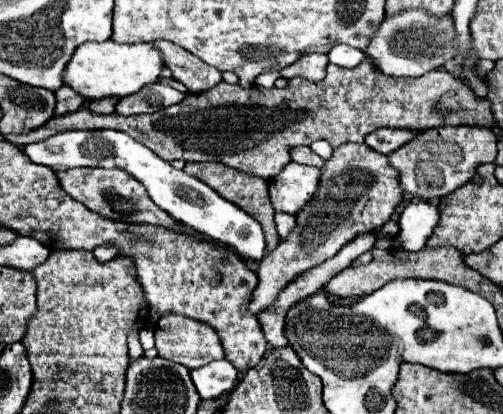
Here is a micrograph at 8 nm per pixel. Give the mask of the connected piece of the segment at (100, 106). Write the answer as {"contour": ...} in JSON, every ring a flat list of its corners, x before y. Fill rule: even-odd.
{"contour":[[99,98,99,102,89,102,87,108,95,114,111,114,111,112,115,112,115,104,119,100,121,98]]}

